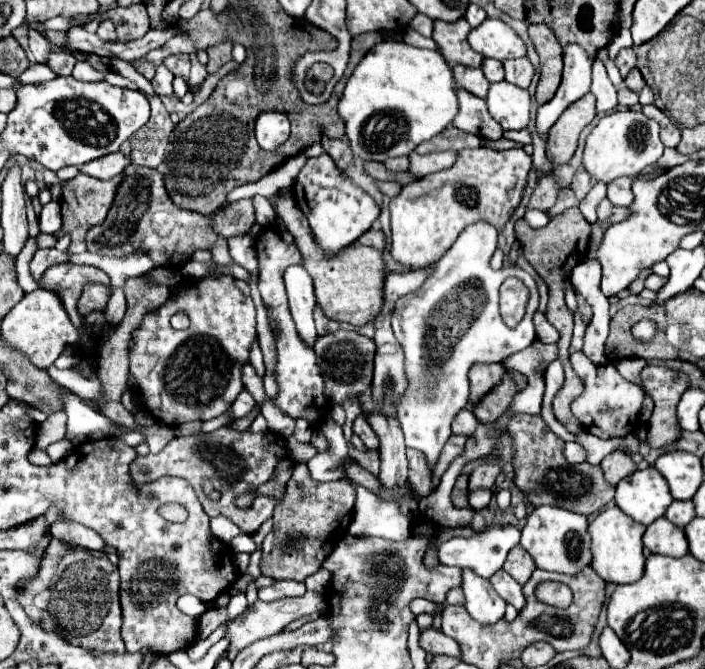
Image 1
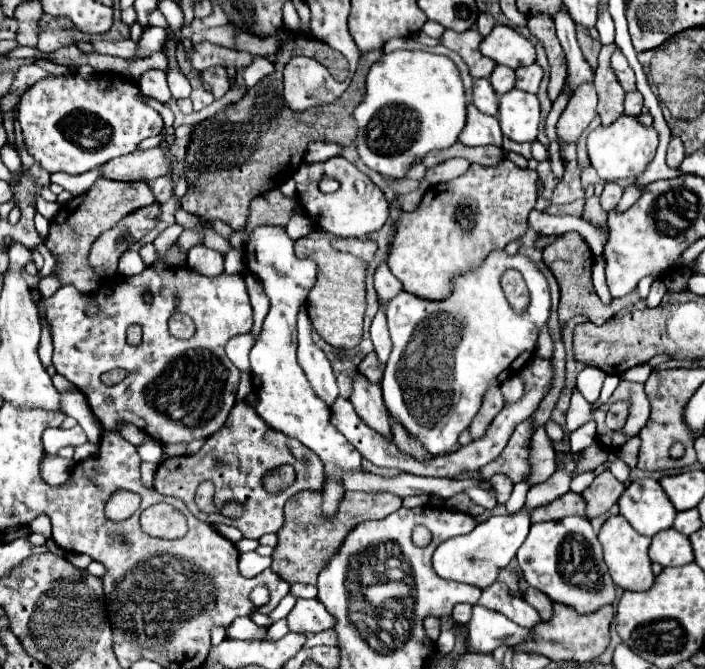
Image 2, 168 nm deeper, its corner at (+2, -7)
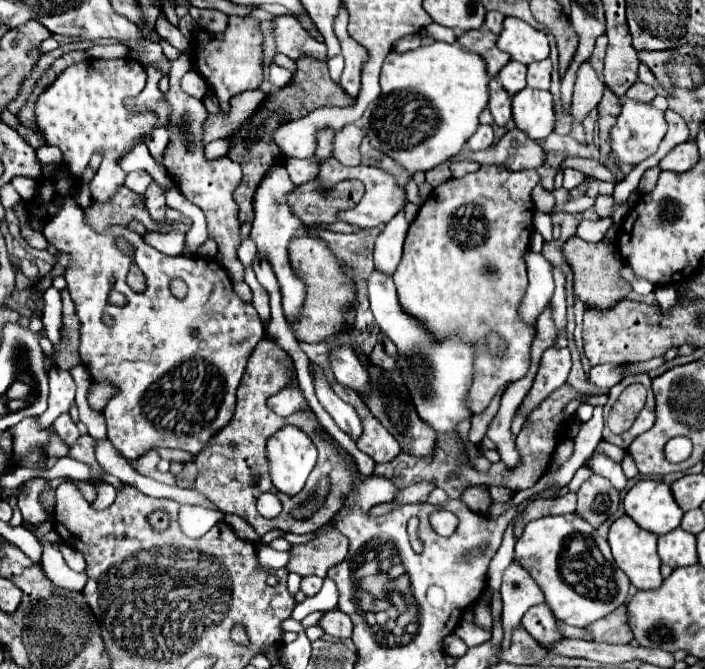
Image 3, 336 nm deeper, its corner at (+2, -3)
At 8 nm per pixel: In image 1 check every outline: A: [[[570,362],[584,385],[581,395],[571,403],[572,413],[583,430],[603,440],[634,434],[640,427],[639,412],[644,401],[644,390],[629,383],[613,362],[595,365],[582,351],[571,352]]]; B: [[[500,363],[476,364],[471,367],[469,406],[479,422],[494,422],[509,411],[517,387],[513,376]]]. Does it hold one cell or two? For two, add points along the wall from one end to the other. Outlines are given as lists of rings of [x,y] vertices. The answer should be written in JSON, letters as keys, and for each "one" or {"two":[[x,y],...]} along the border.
{"A":"one","B":{"two":[[506,371],[502,375],[501,381],[473,409]]}}

